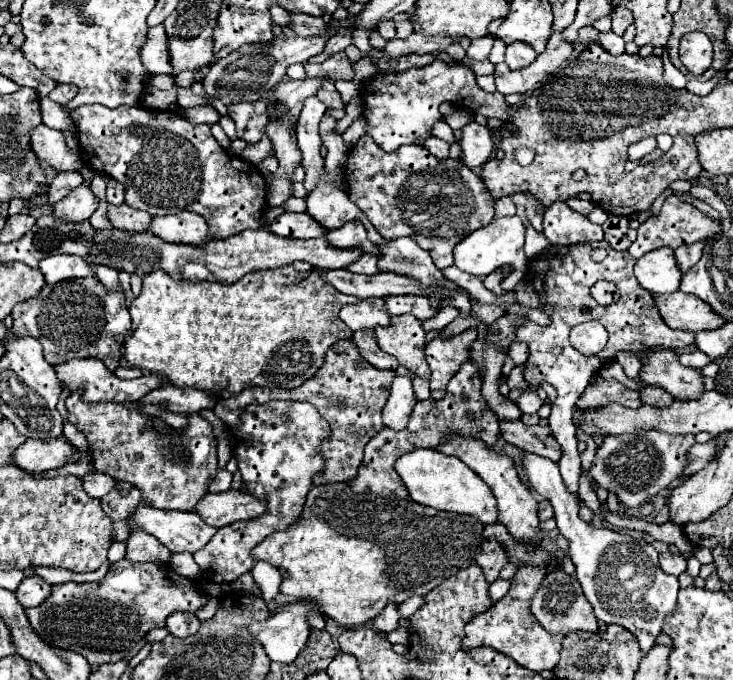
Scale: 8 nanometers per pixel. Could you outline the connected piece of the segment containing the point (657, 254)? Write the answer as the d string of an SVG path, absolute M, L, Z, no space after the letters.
M661 247L637 259L635 277L649 293L673 293L679 291L683 273L675 261L673 249Z

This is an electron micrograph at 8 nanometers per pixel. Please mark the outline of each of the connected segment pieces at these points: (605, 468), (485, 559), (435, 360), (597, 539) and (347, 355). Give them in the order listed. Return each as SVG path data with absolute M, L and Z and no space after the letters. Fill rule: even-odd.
M661 431L605 437L603 445L597 449L589 473L601 487L613 491L623 505L641 507L649 497L681 477L683 469L687 467L687 449L693 443L693 435L669 435Z
M495 537L485 539L481 545L481 551L477 555L477 565L483 569L487 583L493 583L495 579L499 579L499 571L507 563L509 563L509 559L507 559L503 545L499 541L495 541Z
M467 329L459 335L441 339L435 337L427 343L425 355L431 367L431 397L441 399L445 395L449 379L469 359L469 345L473 345L477 329Z
M525 453L523 471L529 479L531 489L537 491L543 499L551 501L555 509L557 531L569 541L569 557L575 565L577 581L581 583L585 597L593 605L597 621L625 627L637 637L641 651L647 653L655 645L657 635L661 633L663 619L677 605L677 577L661 571L657 551L645 539L605 527L595 529L587 525L579 517L579 499L575 493L569 493L565 489L557 463L539 455Z
M337 341L325 355L323 367L305 381L301 387L285 391L285 389L245 389L243 393L223 399L215 405L215 415L227 423L229 427L241 425L241 401L271 401L271 399L291 399L291 401L307 401L319 409L319 413L331 425L331 439L321 447L325 453L325 471L321 477L315 477L315 485L321 483L347 483L355 479L357 469L363 459L363 449L371 437L375 437L381 429L385 429L381 421L381 409L389 397L389 387L395 377L395 371L381 371L369 365L353 345L353 341Z

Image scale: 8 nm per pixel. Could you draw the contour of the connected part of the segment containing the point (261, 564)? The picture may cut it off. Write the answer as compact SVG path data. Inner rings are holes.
M257 561L255 567L253 567L253 571L251 571L251 575L255 579L255 585L261 589L263 601L269 605L275 599L275 595L279 593L281 573L273 565L269 565L265 561Z

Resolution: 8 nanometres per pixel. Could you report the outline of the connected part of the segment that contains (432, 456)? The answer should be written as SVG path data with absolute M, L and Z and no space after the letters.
M417 449L411 453L405 453L395 461L395 471L401 477L409 497L425 507L433 507L439 511L453 511L453 513L465 513L477 517L483 525L497 521L497 503L491 495L491 489L485 485L483 479L479 479L469 467L463 465L457 457L447 457L433 449Z

